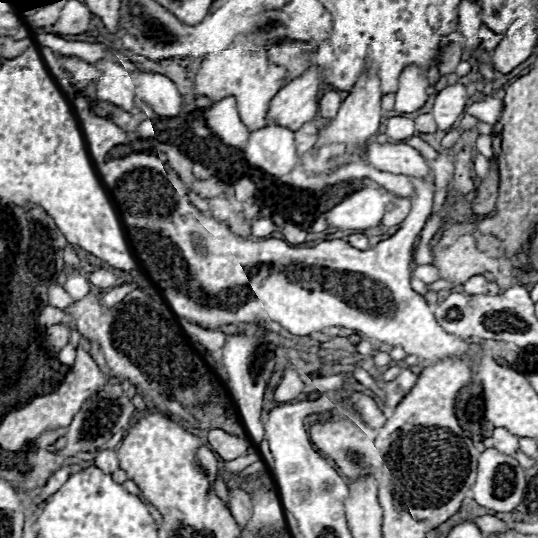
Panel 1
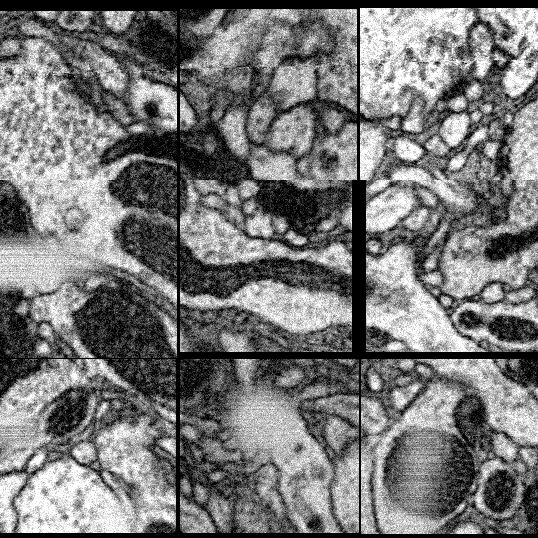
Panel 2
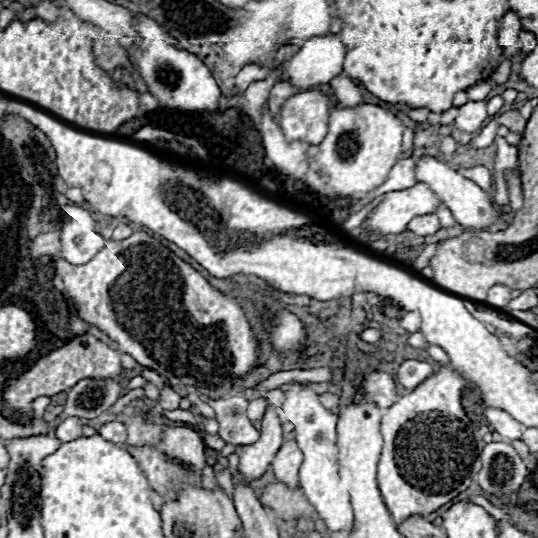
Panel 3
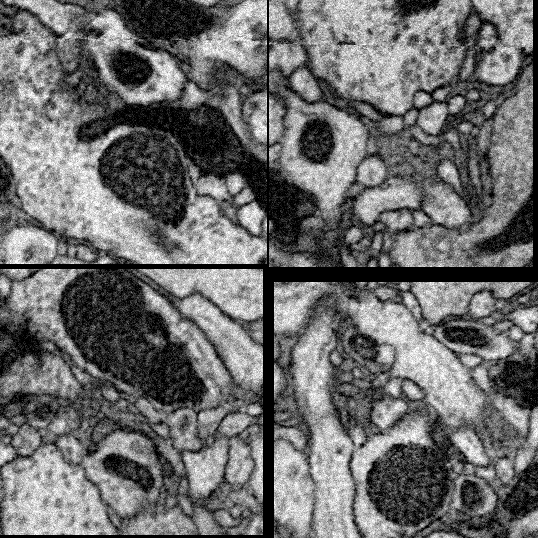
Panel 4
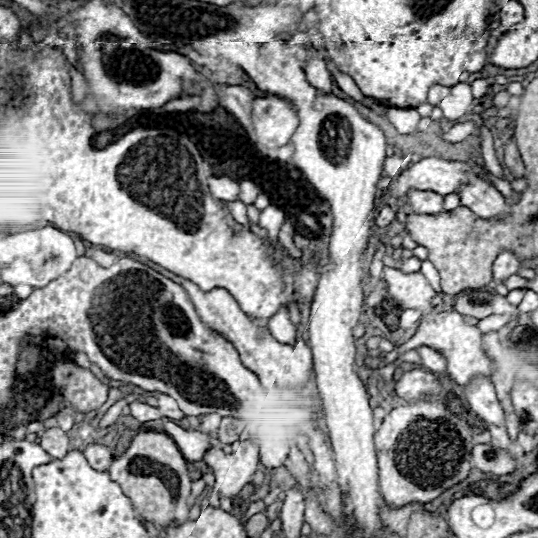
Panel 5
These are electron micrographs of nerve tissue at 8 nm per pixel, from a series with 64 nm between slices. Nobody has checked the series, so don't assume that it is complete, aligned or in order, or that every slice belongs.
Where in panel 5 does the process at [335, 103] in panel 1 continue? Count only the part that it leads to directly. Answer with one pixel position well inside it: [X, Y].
[318, 76]

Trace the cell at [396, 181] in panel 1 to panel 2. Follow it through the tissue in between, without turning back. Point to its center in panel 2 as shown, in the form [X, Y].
[428, 199]

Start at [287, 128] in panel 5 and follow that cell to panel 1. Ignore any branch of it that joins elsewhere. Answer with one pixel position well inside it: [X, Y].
[297, 103]

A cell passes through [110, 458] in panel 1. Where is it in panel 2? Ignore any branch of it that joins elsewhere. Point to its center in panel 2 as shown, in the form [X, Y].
[84, 453]

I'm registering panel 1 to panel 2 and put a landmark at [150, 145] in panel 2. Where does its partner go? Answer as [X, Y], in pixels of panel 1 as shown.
[147, 149]

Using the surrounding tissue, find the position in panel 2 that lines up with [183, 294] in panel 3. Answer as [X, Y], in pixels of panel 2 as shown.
[162, 334]

